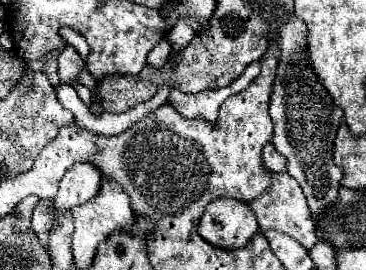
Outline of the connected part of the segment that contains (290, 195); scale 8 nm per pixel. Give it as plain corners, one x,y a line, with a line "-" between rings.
270,173
270,175
272,175
272,185
260,197
250,201
250,209
254,211
258,225
264,227
264,229
284,231
286,235
298,239
306,249
314,247
318,237
316,237
314,221
310,217
310,207
308,207
304,195
302,195
300,185
288,173

